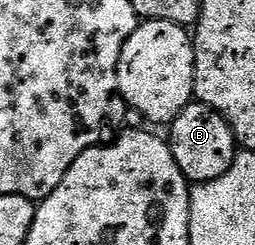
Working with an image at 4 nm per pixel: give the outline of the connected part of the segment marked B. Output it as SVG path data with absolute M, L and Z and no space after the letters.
M192 101L169 124L168 142L180 173L184 173L186 182L193 185L216 181L220 173L228 173L236 154L236 140L228 121L218 111L208 105Z

